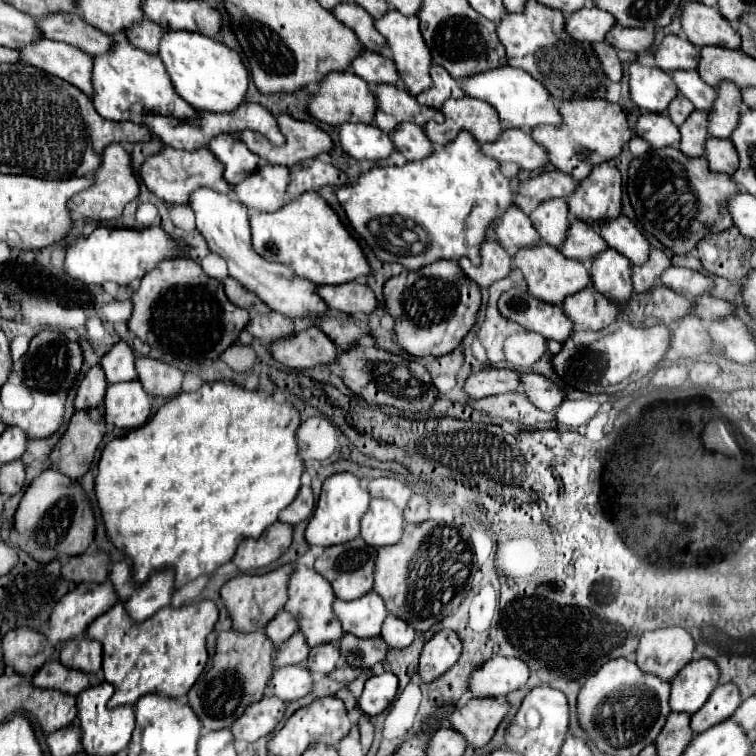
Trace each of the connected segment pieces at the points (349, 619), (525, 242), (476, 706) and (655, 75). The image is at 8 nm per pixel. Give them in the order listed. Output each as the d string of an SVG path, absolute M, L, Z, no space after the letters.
M369 591L367 595L353 601L335 599L333 613L341 621L345 633L359 637L379 635L383 619L387 617L385 603L379 599L379 595L375 595L375 591Z
M511 207L499 219L499 223L491 227L489 239L495 239L511 255L515 255L519 249L535 247L541 243L541 237L535 231L531 219L519 207Z
M483 697L483 699L469 699L465 705L457 707L449 723L451 727L461 733L471 747L483 747L491 741L497 725L507 715L507 701L505 697Z
M639 63L629 67L629 87L631 99L639 105L639 109L651 113L665 113L679 93L671 73L665 73L659 67L643 67Z

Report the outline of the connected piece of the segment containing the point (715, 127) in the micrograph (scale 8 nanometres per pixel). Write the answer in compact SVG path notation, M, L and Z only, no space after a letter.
M729 81L721 83L721 87L717 87L717 101L713 111L709 113L709 133L711 137L719 137L719 139L727 139L741 117L741 107L743 107L743 99L741 99L741 89Z

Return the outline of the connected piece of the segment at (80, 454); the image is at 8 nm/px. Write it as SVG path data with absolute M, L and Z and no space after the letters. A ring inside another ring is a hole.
M103 407L75 411L67 425L67 431L55 445L53 453L49 455L51 463L55 463L57 469L63 475L67 475L69 479L73 479L73 481L81 479L87 473L103 435L105 435ZM63 443L73 445L73 451L69 455L61 453Z

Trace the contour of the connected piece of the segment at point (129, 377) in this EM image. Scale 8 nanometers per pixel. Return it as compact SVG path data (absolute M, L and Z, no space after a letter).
M123 341L115 343L113 349L101 357L99 365L105 371L105 379L109 385L119 383L119 381L135 381L137 379L135 355L133 355L131 347Z

